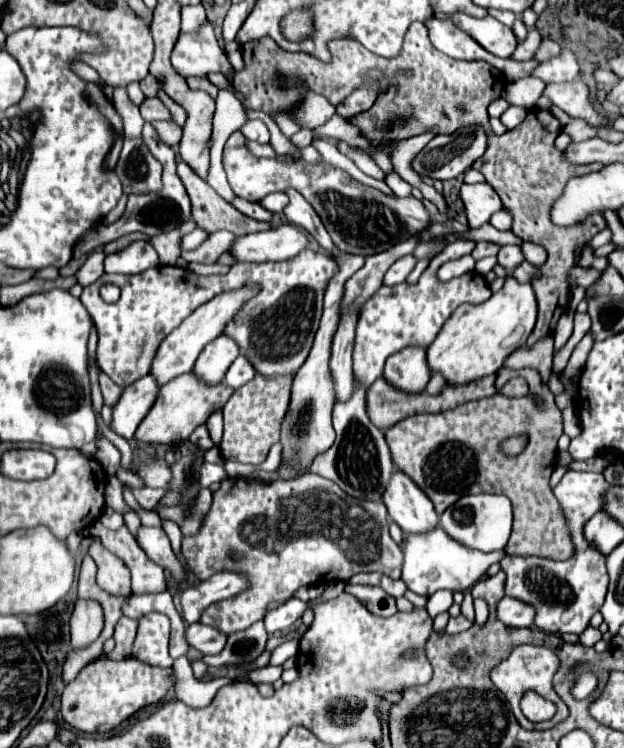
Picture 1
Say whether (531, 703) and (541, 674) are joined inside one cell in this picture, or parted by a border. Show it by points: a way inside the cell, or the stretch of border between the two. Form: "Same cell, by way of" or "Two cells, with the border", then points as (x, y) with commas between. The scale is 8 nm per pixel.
Two cells, with the border (553, 702), (546, 700), (537, 692), (529, 691), (524, 694), (520, 704)

